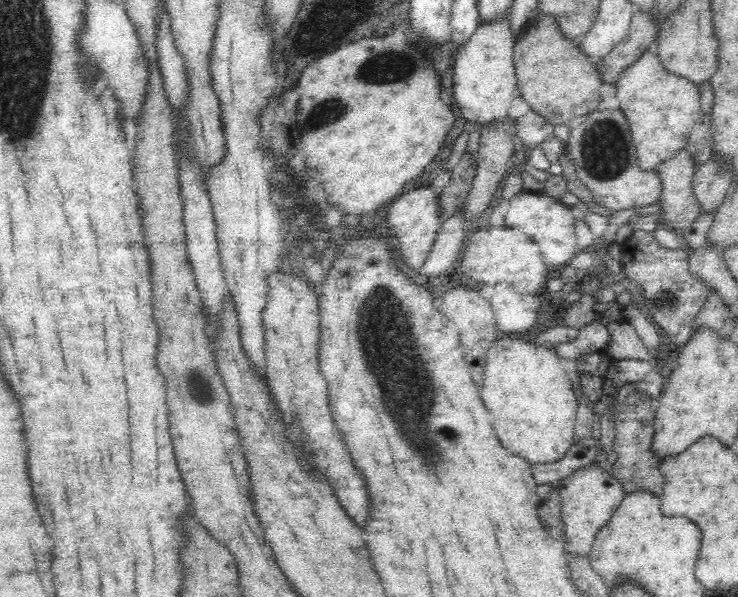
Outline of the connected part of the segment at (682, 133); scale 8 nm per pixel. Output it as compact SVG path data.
M646 51L620 73L616 85L616 98L630 125L640 169L656 169L675 152L686 148L692 128L702 115L696 83L666 71L657 53Z

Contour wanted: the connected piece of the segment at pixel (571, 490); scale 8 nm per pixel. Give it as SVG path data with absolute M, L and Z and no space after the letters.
M592 464L578 468L570 476L552 484L552 488L561 494L561 517L564 521L564 533L568 537L568 540L562 543L565 556L588 555L596 533L608 524L613 510L625 497L620 481L612 473Z

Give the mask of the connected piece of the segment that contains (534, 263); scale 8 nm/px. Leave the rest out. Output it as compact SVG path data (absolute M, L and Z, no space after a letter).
M506 223L484 226L472 230L469 241L462 255L461 272L474 282L481 282L483 286L508 283L524 293L534 295L550 278L557 277L555 271L546 267L538 245L516 226L508 226Z

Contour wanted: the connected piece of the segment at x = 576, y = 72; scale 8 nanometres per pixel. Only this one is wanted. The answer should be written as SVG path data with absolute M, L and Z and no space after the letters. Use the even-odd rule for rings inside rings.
M538 15L537 20L526 28L514 44L512 59L516 67L517 88L528 102L529 108L554 126L596 111L602 100L602 79L598 75L596 64L590 61L580 44L564 37L554 15Z

